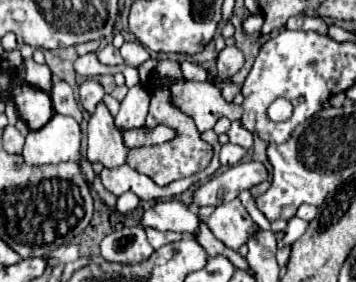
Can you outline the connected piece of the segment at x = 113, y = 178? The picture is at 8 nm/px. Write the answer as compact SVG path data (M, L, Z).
M206 130L202 134L202 138L212 144L214 148L214 158L212 158L208 168L201 170L190 177L179 179L171 182L166 186L158 186L154 184L148 176L136 172L134 168L130 168L128 164L120 166L120 168L114 168L114 170L102 170L100 178L102 178L102 184L106 186L106 190L110 190L112 194L124 194L128 190L132 190L134 194L138 194L140 200L158 200L158 198L168 198L168 196L176 196L176 194L182 194L186 188L190 188L192 184L196 184L199 181L210 178L218 168L220 168L220 162L218 162L218 152L220 152L220 144L218 144L218 136L214 130Z

